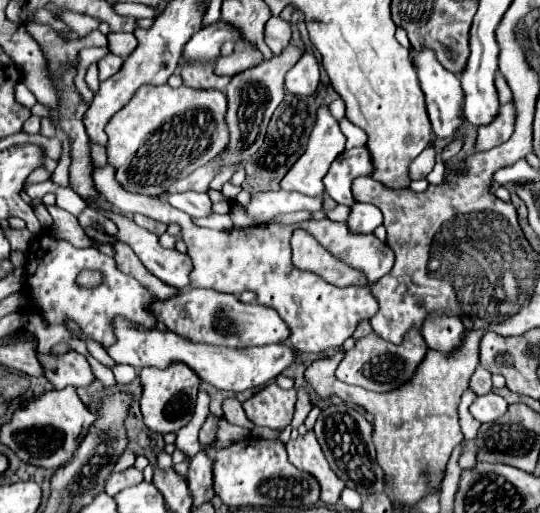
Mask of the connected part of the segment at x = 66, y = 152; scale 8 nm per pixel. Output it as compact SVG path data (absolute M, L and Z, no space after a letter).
M67 138L63 142L63 154L61 155L61 160L59 160L55 171L51 175L51 179L63 187L69 186L69 166L71 164L70 150L70 142L69 138Z

